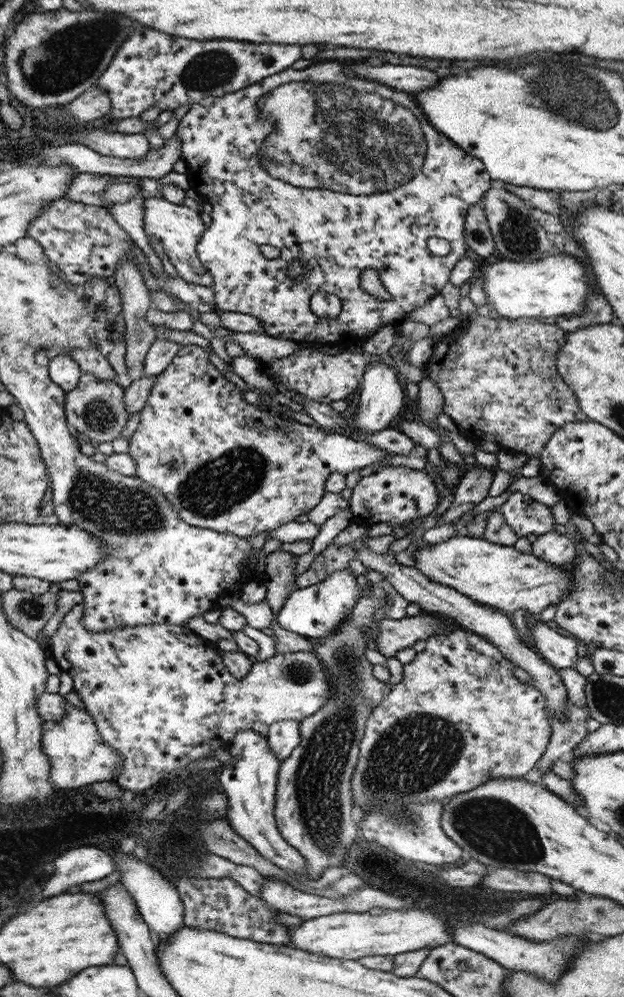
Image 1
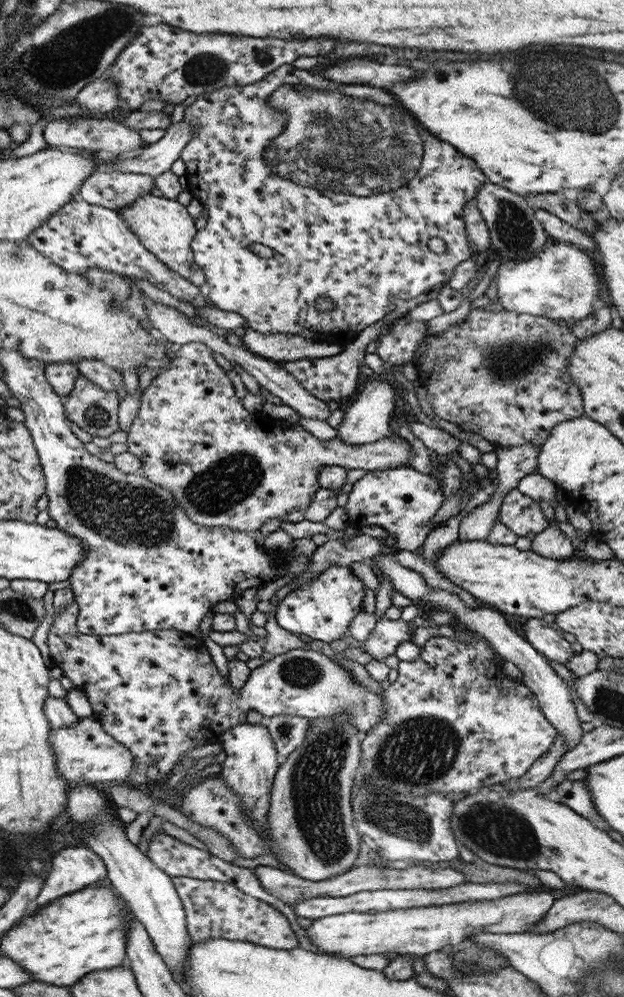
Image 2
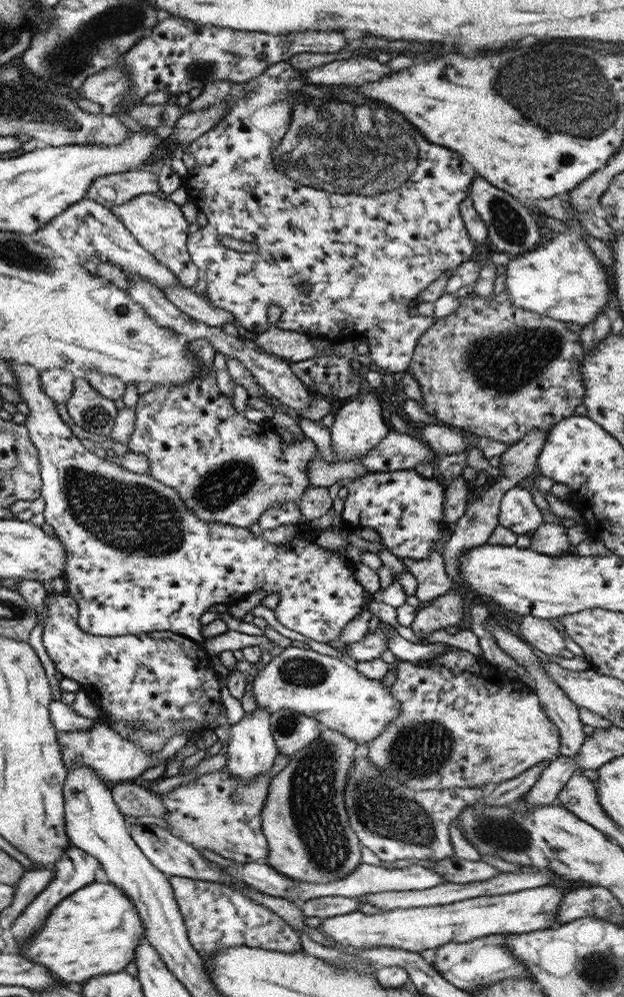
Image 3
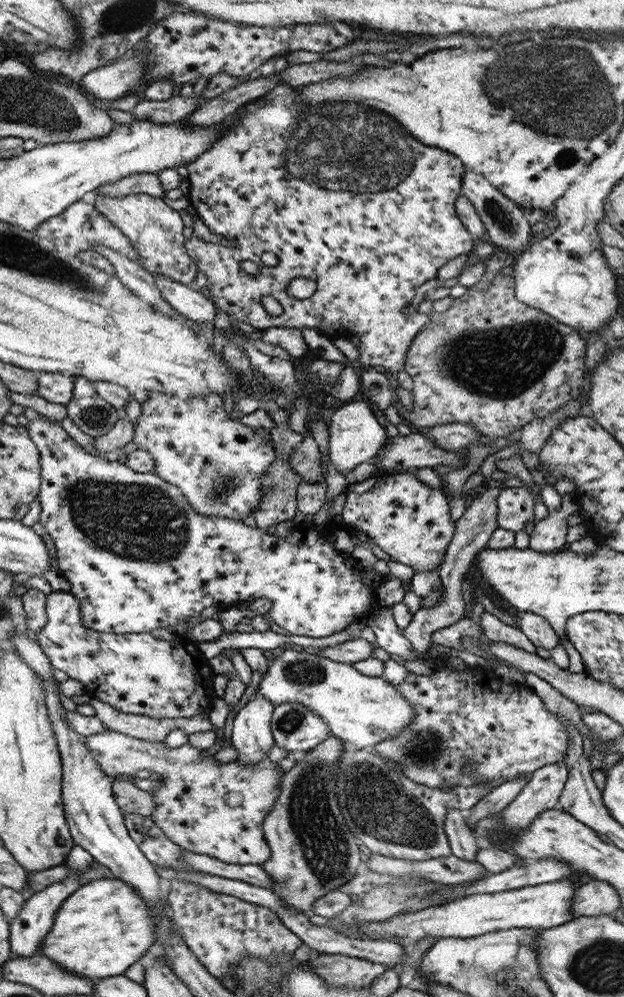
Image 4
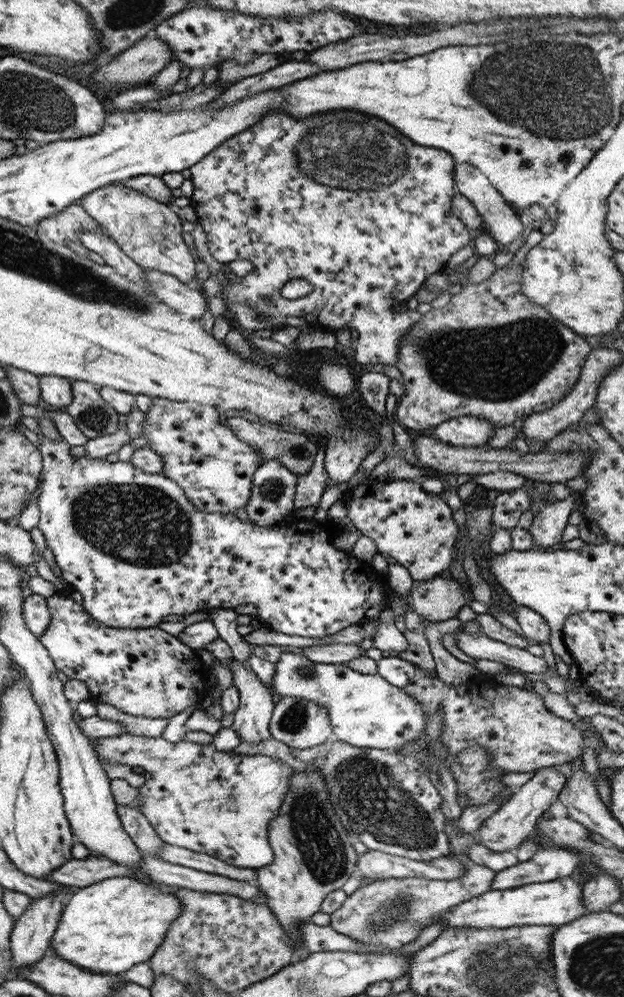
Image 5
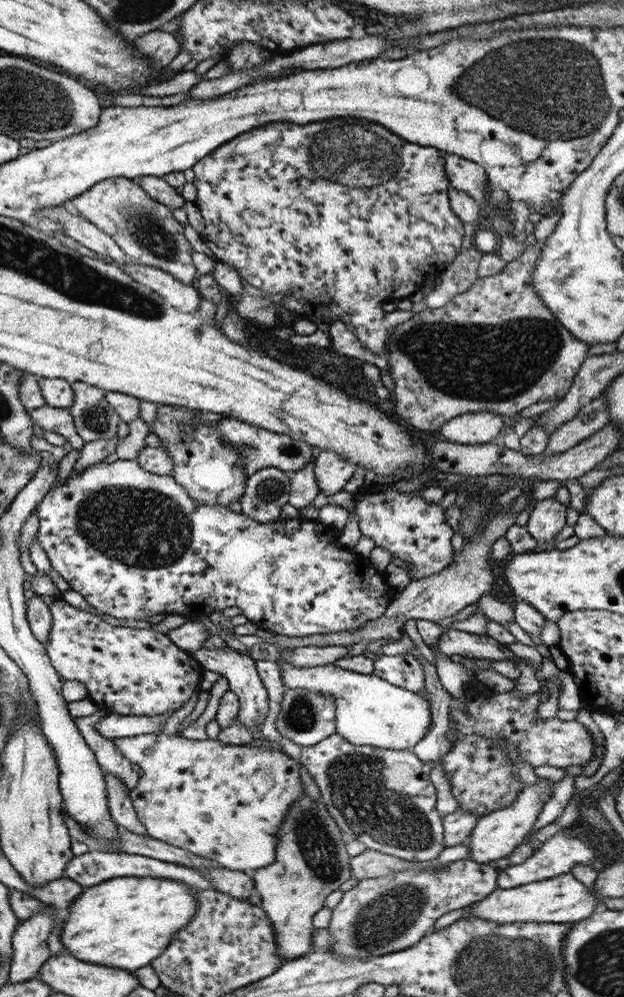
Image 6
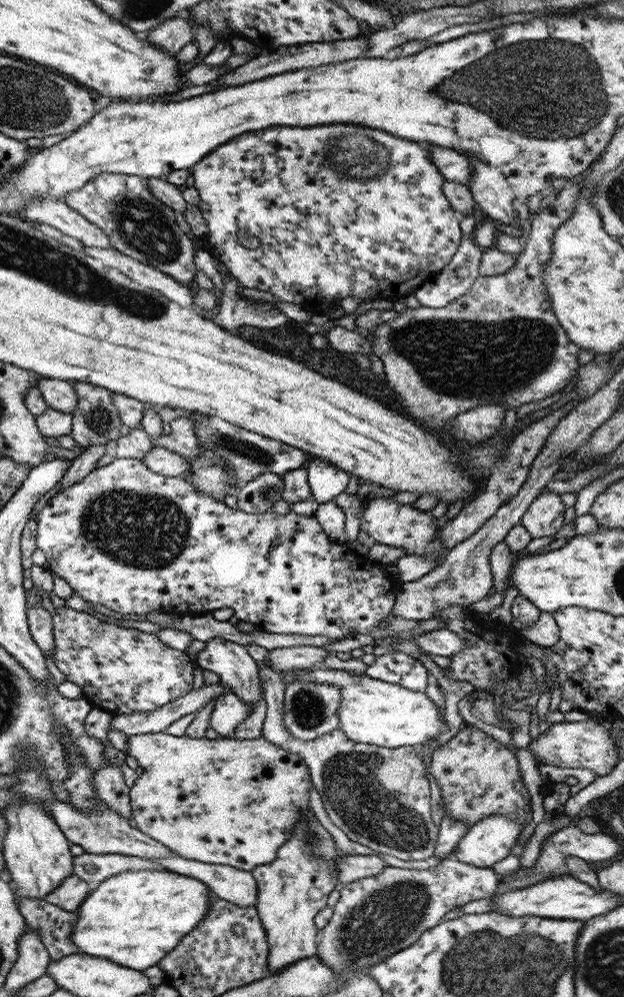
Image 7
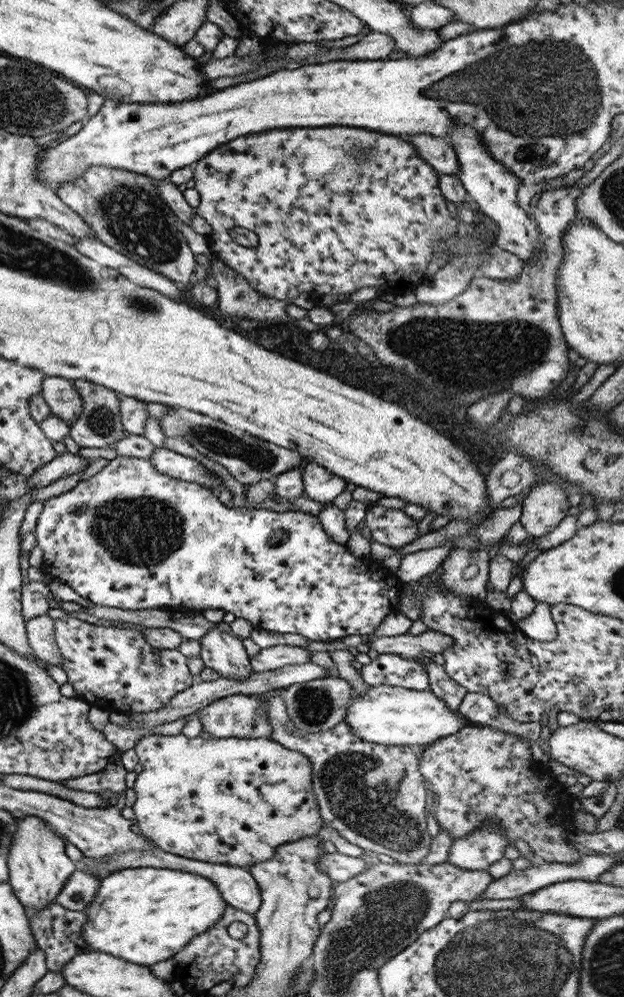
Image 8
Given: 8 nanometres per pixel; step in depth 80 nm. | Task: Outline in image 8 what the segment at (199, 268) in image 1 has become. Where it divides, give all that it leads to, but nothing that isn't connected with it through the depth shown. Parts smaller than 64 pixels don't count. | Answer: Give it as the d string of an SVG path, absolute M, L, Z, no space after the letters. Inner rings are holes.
M95 165L84 170L74 180L62 182L55 194L66 207L76 212L90 226L95 240L137 264L162 274L169 281L175 280L185 285L193 278L193 266L196 262L181 232L177 230L176 216L158 195L156 183L155 179L145 175Z

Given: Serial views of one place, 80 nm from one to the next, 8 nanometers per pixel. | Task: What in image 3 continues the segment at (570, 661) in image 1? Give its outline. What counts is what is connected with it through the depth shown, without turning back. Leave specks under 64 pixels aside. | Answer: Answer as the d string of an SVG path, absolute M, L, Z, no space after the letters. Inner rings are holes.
M523 616L519 622L518 634L544 655L559 656L561 650L565 650L559 631L545 619Z

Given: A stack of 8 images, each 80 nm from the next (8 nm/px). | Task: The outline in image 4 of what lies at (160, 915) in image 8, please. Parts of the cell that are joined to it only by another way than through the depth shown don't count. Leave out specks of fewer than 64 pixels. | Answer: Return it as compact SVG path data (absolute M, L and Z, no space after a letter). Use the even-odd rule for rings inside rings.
M117 878L83 884L54 914L53 928L44 936L37 955L43 955L75 976L103 979L121 975L154 943L154 920L136 890Z

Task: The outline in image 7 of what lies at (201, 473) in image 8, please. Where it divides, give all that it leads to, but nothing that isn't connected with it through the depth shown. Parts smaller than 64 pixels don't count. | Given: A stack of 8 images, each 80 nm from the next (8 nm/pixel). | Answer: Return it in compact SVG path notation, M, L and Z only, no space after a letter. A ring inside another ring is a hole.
M152 446L142 460L151 471L163 476L179 477L188 474L188 461L163 447Z

